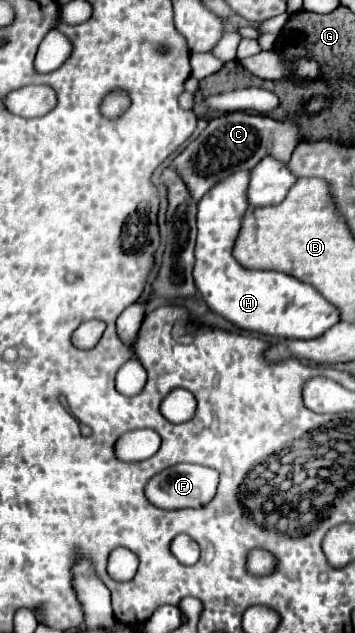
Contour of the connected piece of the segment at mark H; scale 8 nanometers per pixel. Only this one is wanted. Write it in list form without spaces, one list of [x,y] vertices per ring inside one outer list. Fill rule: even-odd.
[[[249,172],[233,174],[233,178],[225,178],[225,182],[219,182],[217,186],[213,186],[213,190],[209,190],[209,194],[205,194],[197,204],[199,234],[197,234],[197,246],[195,246],[193,278],[195,278],[195,286],[199,290],[199,296],[213,312],[221,314],[223,318],[227,318],[241,330],[259,332],[259,334],[267,334],[267,336],[275,336],[275,338],[301,338],[301,340],[317,338],[327,328],[331,328],[333,324],[339,322],[339,312],[335,310],[335,306],[331,306],[309,284],[303,284],[303,282],[295,280],[293,276],[287,276],[281,272],[247,270],[241,264],[237,264],[237,260],[231,254],[233,242],[235,242],[239,226],[241,226],[241,216],[247,210],[247,202],[245,202],[247,184],[249,184]]]

